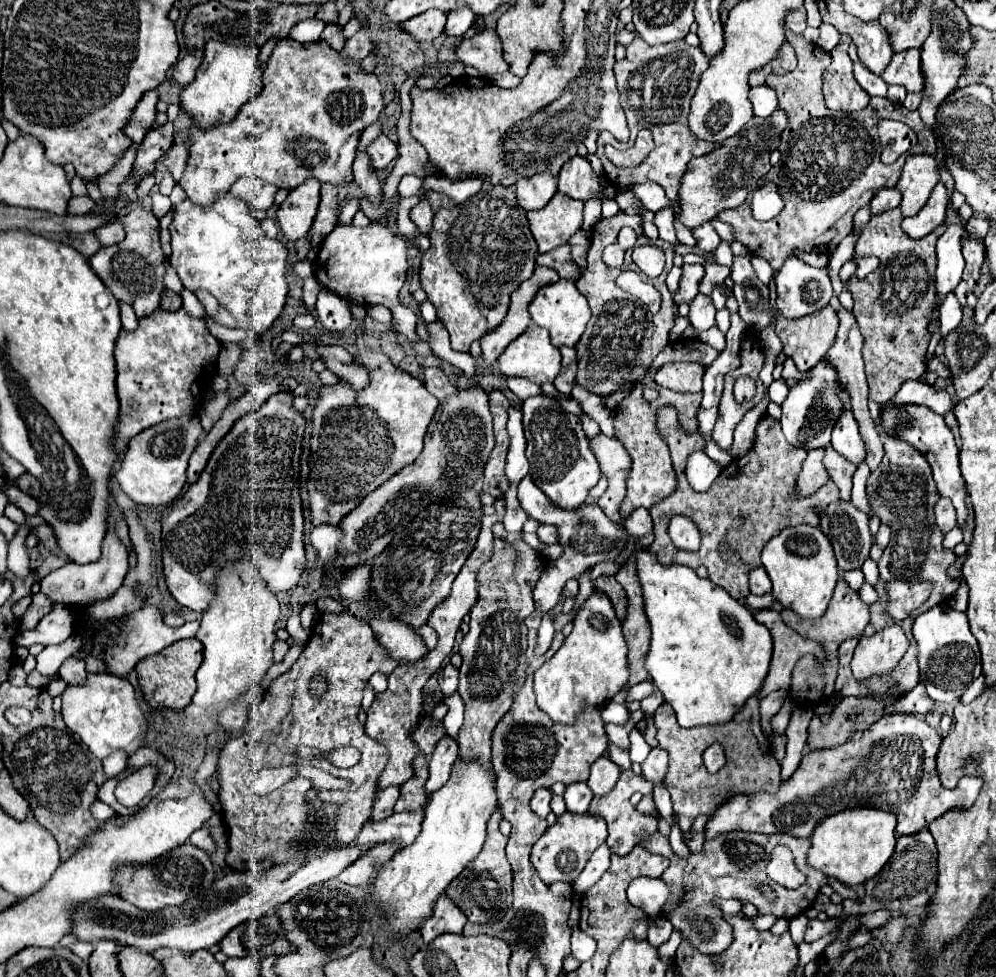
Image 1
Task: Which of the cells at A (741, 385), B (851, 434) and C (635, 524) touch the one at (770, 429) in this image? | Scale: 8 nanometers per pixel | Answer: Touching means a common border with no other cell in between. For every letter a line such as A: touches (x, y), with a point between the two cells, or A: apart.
A: apart
B: apart
C: touches (652, 520)

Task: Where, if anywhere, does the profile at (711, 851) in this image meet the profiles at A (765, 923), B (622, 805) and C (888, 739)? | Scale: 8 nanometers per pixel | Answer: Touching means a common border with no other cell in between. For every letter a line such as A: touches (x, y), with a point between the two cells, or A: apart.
A: touches (769, 913)
B: touches (646, 836)
C: touches (758, 832)

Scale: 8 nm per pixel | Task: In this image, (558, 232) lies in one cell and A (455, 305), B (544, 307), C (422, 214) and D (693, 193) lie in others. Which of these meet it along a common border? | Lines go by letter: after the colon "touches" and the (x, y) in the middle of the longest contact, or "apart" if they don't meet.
A: touches (531, 232)
B: apart
C: apart
D: apart

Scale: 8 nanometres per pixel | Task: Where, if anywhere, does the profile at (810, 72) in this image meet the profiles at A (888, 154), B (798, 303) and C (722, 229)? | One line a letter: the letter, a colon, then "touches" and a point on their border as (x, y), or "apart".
A: touches (878, 140)
B: touches (783, 262)
C: touches (728, 224)

